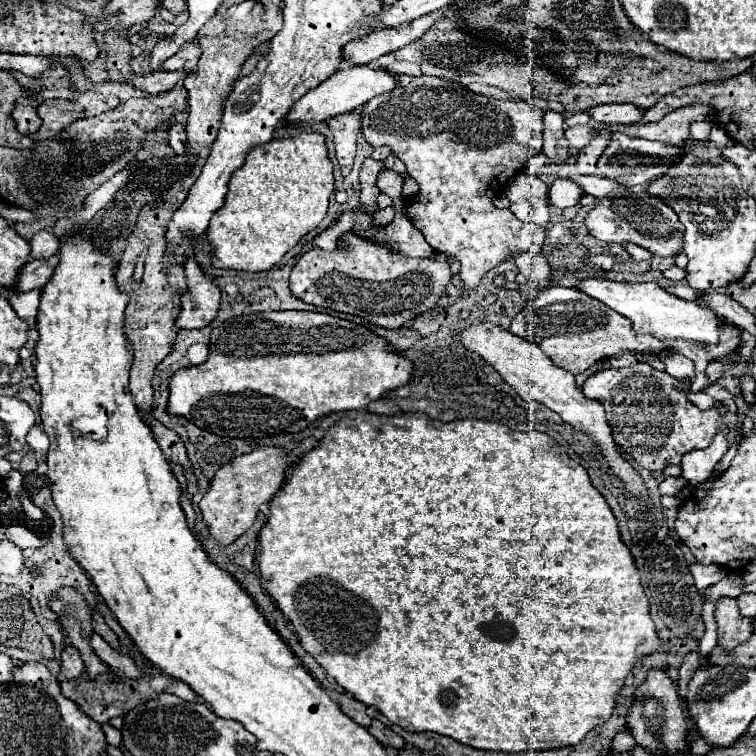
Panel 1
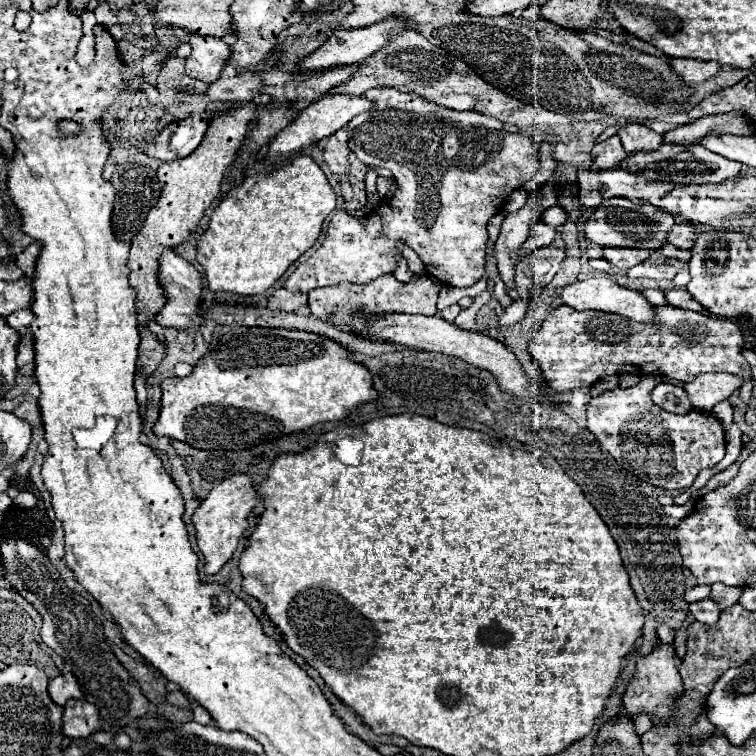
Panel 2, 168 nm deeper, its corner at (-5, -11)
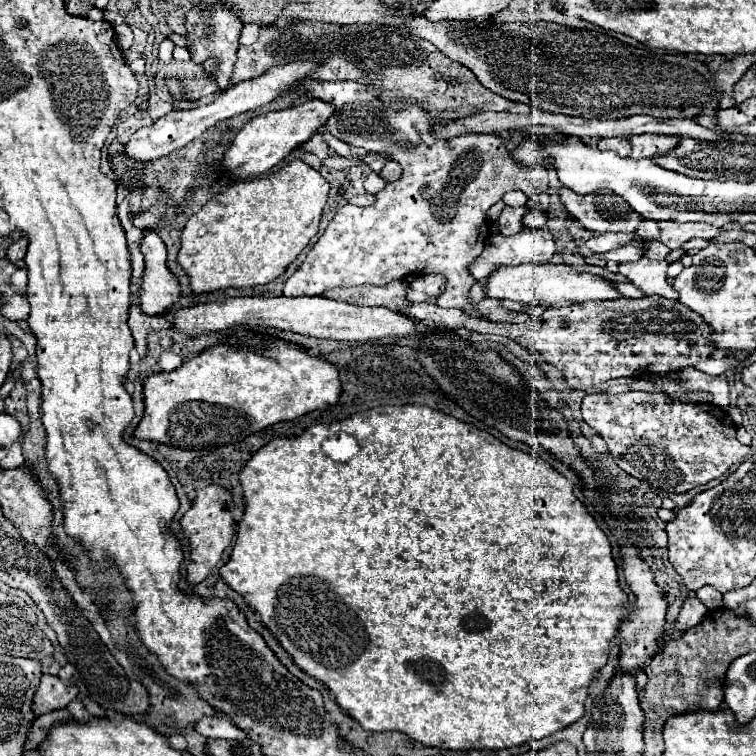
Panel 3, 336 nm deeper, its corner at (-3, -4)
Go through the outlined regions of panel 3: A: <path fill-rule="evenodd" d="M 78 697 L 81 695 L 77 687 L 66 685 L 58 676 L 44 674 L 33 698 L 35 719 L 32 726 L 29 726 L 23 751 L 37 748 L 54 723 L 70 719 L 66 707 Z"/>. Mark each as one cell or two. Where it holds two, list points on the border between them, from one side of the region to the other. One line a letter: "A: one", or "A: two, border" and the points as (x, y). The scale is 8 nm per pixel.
A: two, border (65, 709), (55, 708), (52, 711), (35, 717)

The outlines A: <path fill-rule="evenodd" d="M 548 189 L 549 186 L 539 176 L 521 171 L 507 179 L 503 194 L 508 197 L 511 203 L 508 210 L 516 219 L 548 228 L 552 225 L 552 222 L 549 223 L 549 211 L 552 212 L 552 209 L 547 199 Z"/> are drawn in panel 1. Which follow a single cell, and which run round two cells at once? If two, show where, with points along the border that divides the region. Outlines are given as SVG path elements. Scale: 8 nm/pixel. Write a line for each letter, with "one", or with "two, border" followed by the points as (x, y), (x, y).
A: one

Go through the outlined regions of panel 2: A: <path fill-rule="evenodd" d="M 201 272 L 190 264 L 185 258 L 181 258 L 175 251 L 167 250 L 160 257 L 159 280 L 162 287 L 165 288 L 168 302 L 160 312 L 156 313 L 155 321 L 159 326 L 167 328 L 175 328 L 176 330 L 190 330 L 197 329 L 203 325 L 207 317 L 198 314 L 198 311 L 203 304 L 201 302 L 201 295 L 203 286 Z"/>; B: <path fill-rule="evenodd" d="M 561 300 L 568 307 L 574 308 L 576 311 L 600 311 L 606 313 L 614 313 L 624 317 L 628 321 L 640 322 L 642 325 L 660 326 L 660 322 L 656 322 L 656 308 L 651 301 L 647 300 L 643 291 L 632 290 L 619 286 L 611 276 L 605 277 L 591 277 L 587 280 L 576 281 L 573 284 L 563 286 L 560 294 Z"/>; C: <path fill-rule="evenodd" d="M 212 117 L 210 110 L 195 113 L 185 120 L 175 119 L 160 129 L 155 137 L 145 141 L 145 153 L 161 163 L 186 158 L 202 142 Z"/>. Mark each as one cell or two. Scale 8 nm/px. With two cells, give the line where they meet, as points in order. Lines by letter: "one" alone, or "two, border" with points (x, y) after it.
A: one
B: one
C: one

